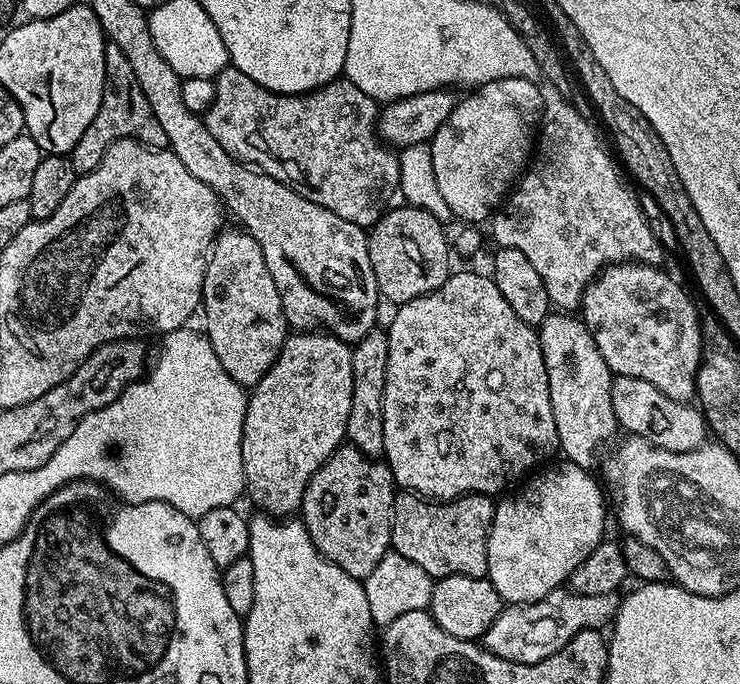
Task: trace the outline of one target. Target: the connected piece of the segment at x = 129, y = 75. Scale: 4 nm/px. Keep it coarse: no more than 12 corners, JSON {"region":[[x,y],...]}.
{"region":[[104,45],[102,102],[70,154],[92,172],[115,140],[168,148],[126,54]]}

